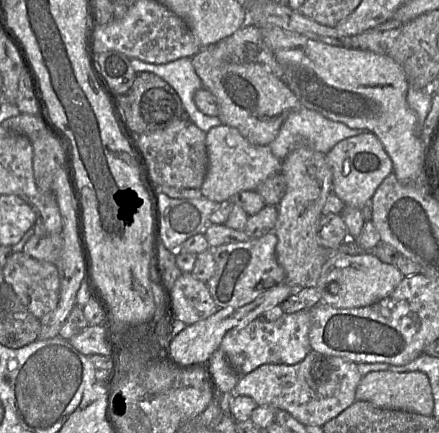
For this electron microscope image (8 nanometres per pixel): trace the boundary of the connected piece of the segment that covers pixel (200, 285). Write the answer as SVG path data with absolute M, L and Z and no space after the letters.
M182 273L170 291L174 320L187 326L204 320L219 310L207 284L195 279L191 273Z

